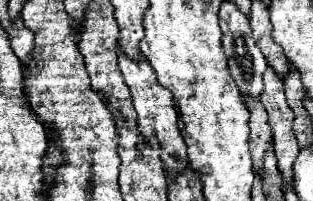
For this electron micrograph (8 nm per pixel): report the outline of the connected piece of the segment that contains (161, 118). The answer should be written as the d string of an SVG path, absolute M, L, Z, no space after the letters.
M119 50L119 68L123 72L127 86L131 88L133 106L139 116L141 134L145 136L147 142L151 142L153 138L159 140L161 162L163 162L165 170L171 174L171 178L177 178L187 168L189 162L187 162L187 146L179 134L179 128L177 128L177 110L175 110L171 92L157 84L157 78L153 76L153 70L149 68L147 60L141 60L141 64L133 64L133 60L129 60L127 56L121 56L121 50Z

